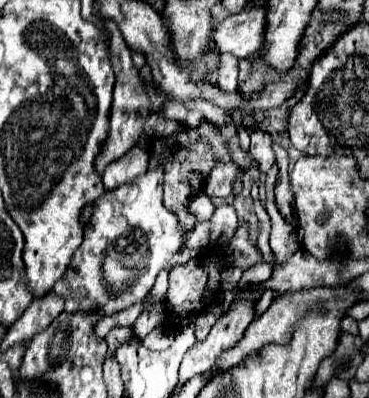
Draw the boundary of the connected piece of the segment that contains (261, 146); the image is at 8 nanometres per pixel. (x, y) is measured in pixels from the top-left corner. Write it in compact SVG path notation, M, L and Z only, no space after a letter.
M265 131L251 133L251 149L249 149L249 153L251 153L251 157L257 163L261 173L267 173L269 167L275 163L275 153L271 149L271 141L273 141L271 135L265 133Z

